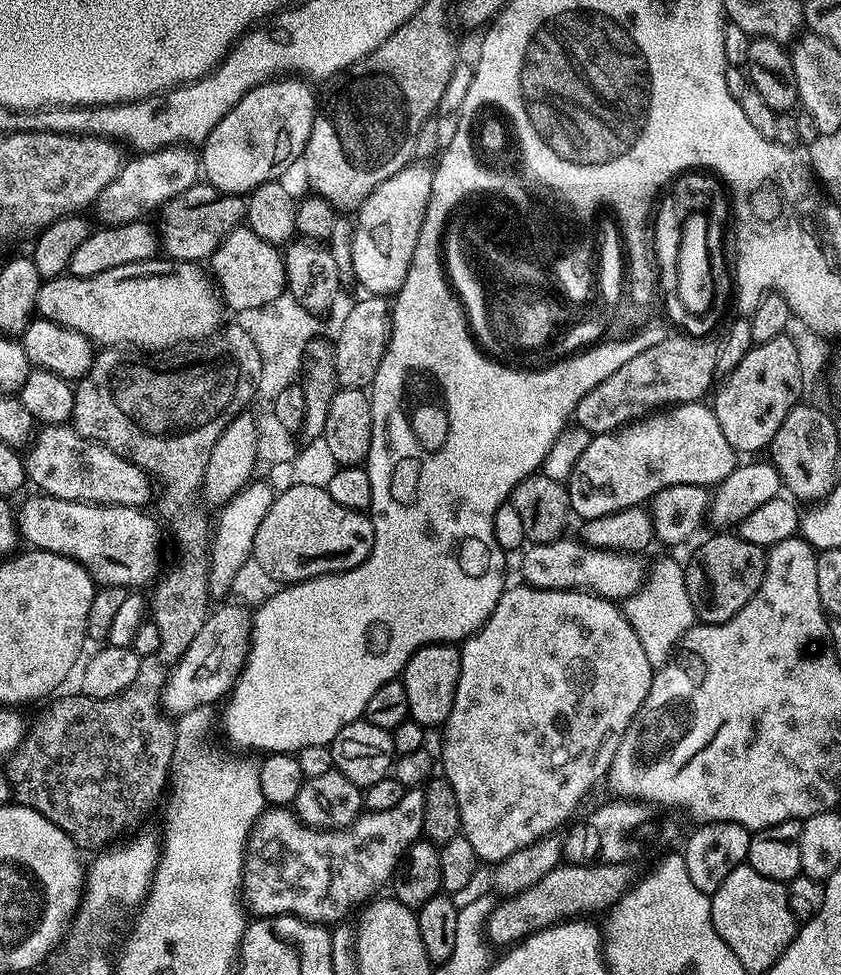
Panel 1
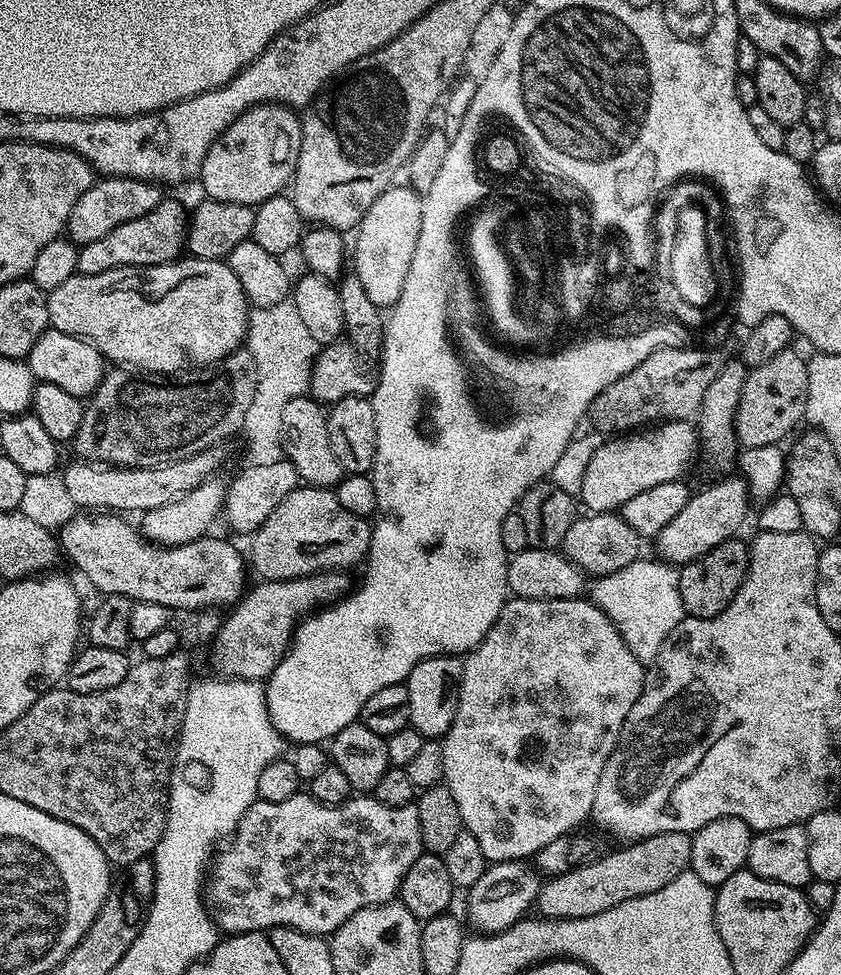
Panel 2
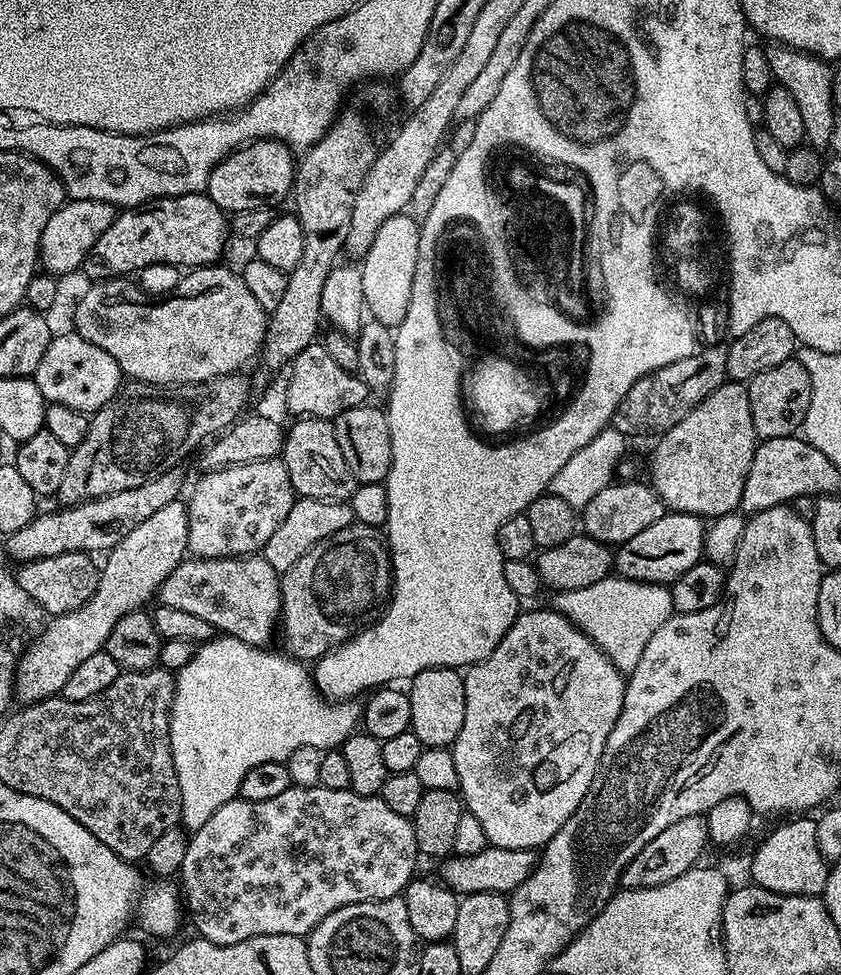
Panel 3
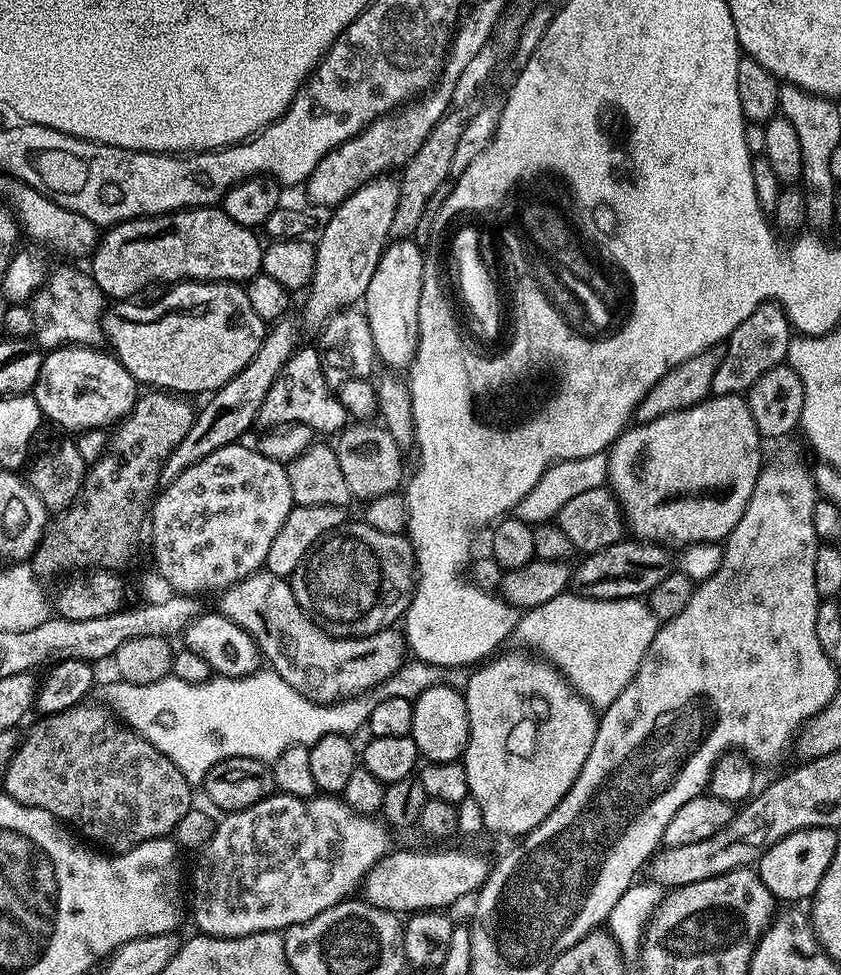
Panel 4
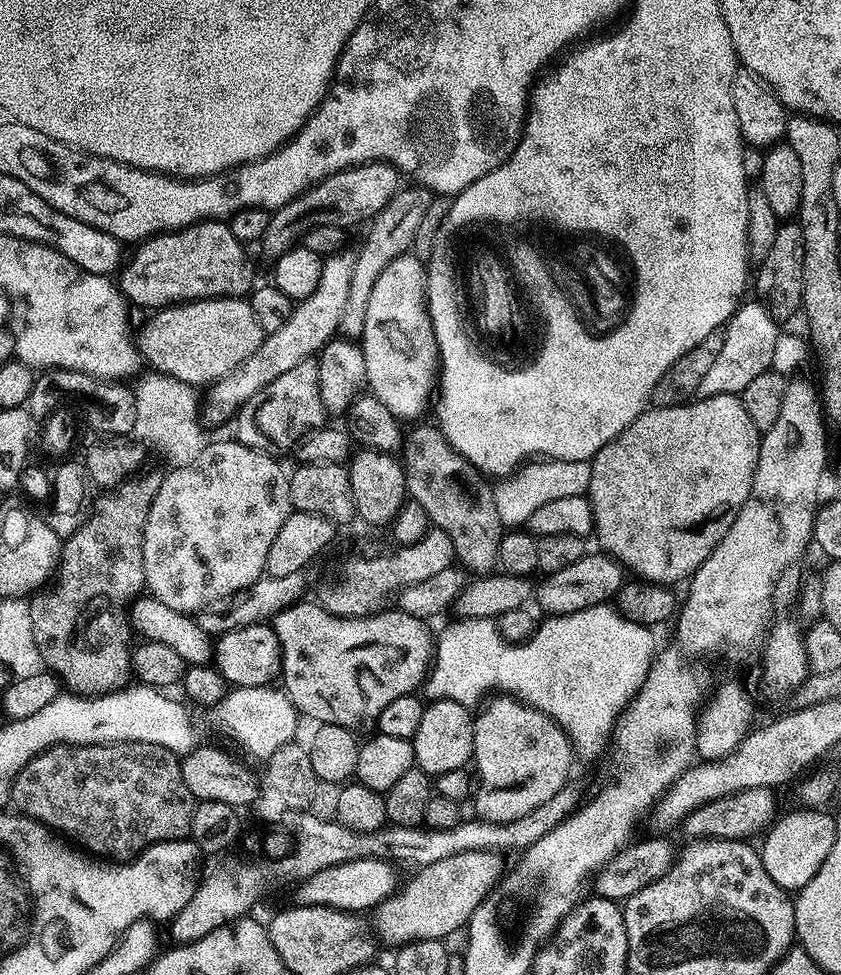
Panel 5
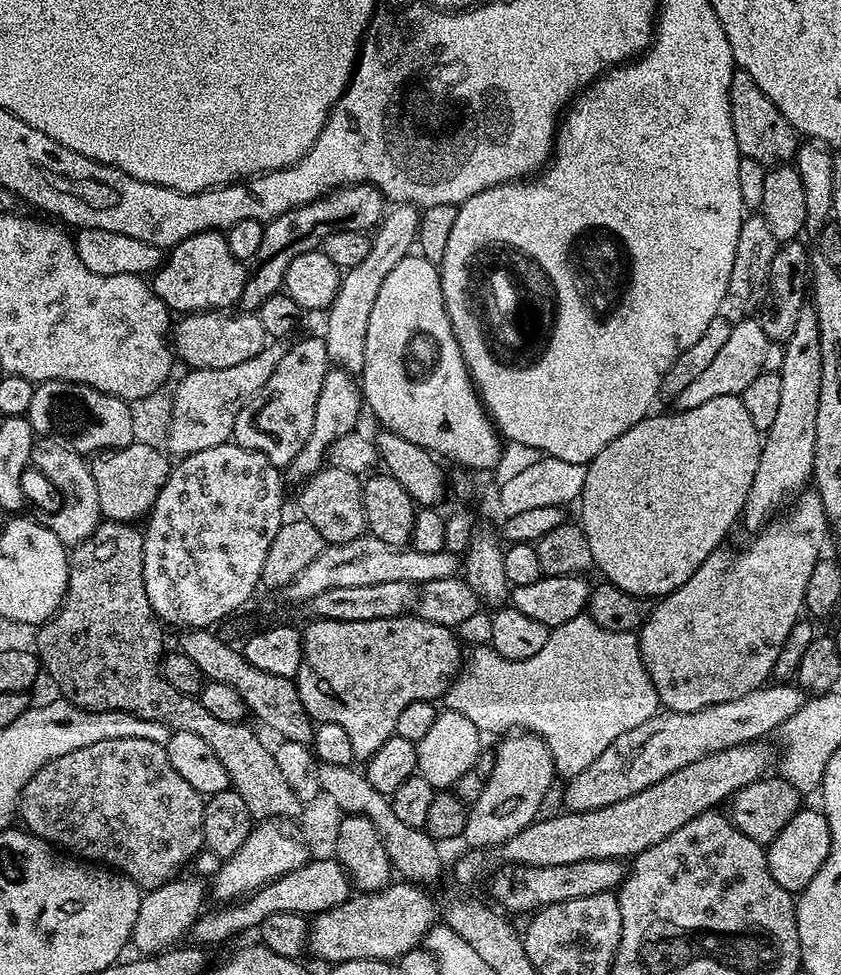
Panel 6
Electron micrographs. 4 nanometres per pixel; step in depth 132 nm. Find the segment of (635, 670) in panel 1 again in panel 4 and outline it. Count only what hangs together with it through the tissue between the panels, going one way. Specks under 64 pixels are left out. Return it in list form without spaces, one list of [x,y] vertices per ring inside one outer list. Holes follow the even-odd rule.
[[[501,651],[493,655],[473,671],[477,672],[462,688],[470,722],[468,745],[462,757],[469,793],[481,807],[489,833],[501,832],[515,838],[533,832],[574,786],[586,758],[590,758],[598,723],[597,709],[572,687],[551,660],[535,651],[524,651],[528,652]]]

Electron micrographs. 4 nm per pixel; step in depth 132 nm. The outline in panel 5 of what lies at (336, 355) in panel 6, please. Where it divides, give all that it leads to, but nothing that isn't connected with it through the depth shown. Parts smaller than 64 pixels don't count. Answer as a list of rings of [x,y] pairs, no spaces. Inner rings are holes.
[[[423,186],[412,187],[414,188],[401,187],[396,196],[390,198],[390,202],[377,216],[372,217],[367,225],[369,228],[368,234],[364,238],[364,246],[359,248],[356,257],[352,293],[340,323],[341,329],[349,337],[363,337],[366,306],[370,302],[370,290],[374,290],[374,282],[378,282],[378,274],[382,274],[382,270],[386,270],[386,266],[390,266],[390,262],[394,262],[394,258],[405,255],[411,249],[414,234],[418,234],[418,226],[422,222],[422,217],[426,215],[426,210],[430,210],[430,202],[434,198],[431,189]]]

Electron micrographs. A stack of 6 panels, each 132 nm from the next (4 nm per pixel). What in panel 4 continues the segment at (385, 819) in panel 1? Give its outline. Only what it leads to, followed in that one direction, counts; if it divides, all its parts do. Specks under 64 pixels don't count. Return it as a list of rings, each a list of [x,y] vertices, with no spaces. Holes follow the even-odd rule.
[[[273,794],[262,802],[250,806],[246,810],[230,812],[219,817],[215,821],[212,829],[212,837],[199,849],[196,865],[192,868],[192,904],[190,900],[190,916],[197,924],[199,931],[205,936],[221,936],[222,938],[238,938],[239,936],[249,936],[255,932],[280,932],[283,929],[306,922],[322,910],[330,910],[330,906],[340,904],[342,901],[357,895],[358,889],[367,880],[371,870],[384,856],[388,855],[390,845],[388,845],[389,825],[383,819],[375,815],[354,810],[339,795],[317,794],[298,798],[297,796],[286,796],[283,794]]]

